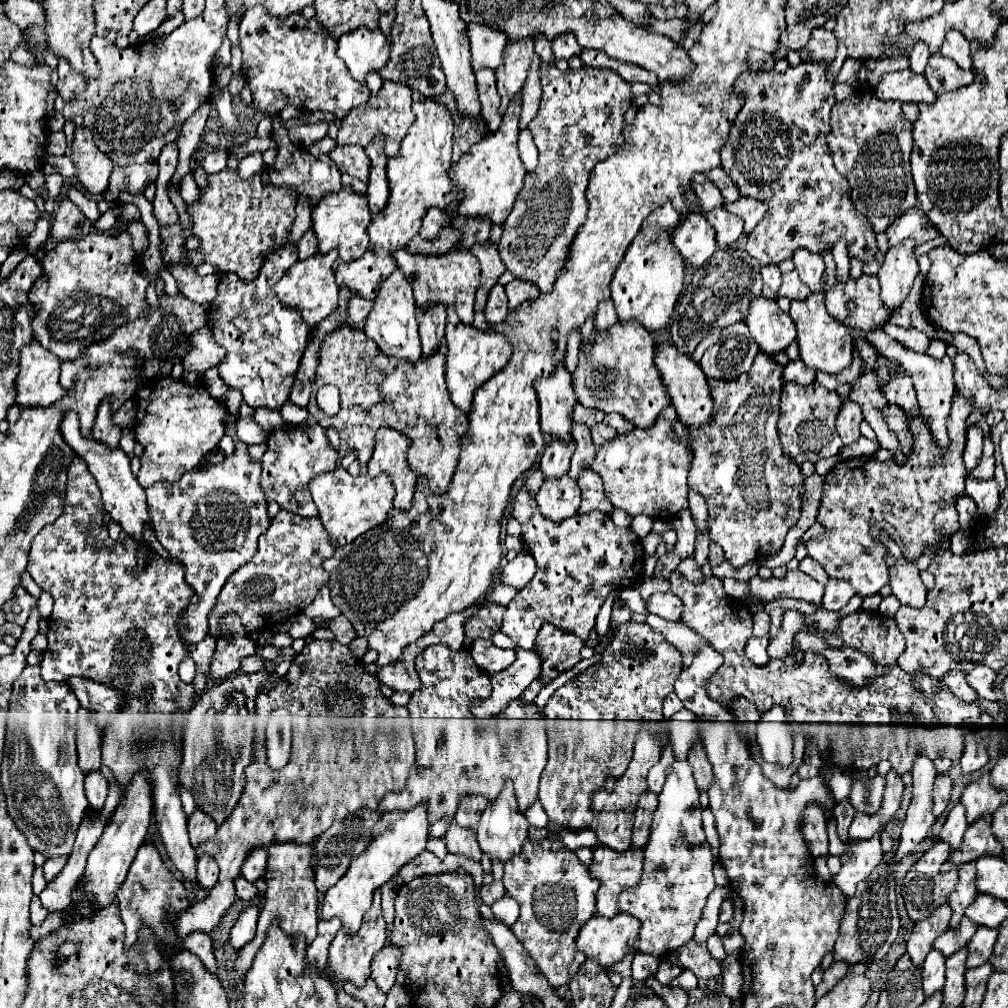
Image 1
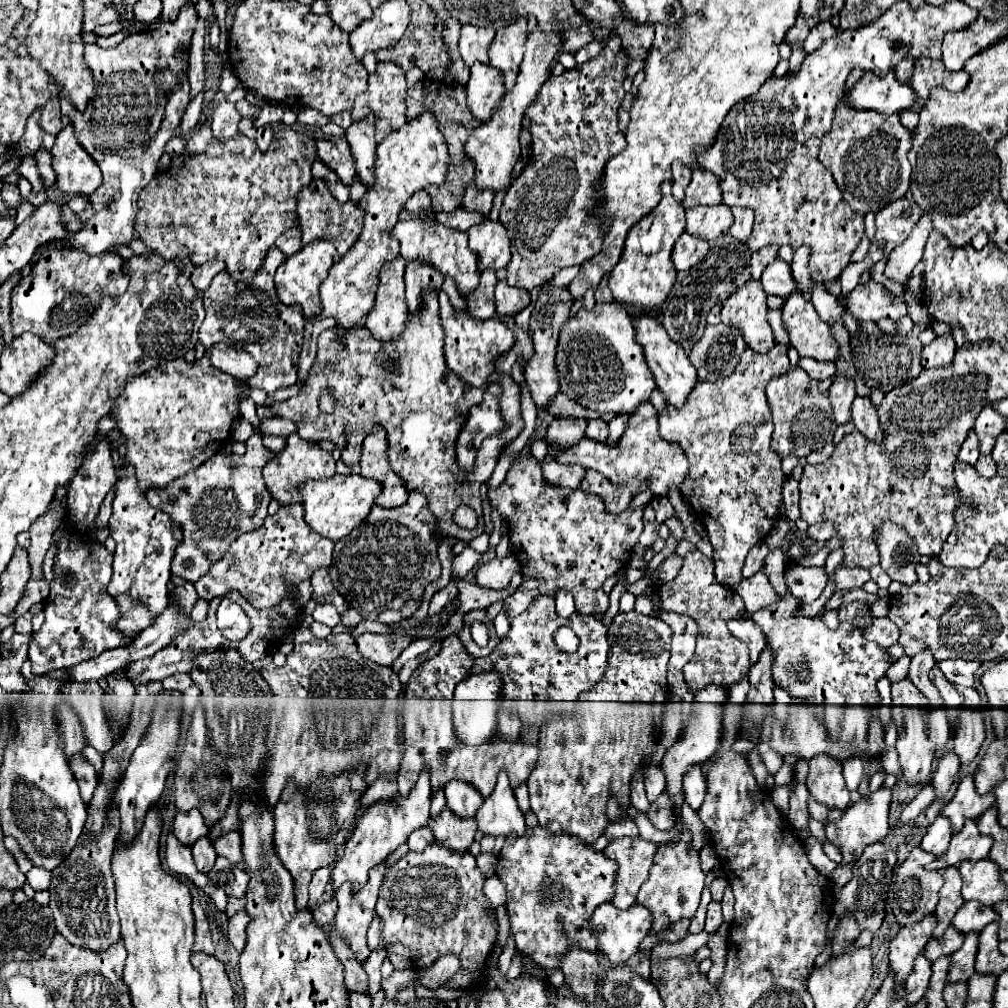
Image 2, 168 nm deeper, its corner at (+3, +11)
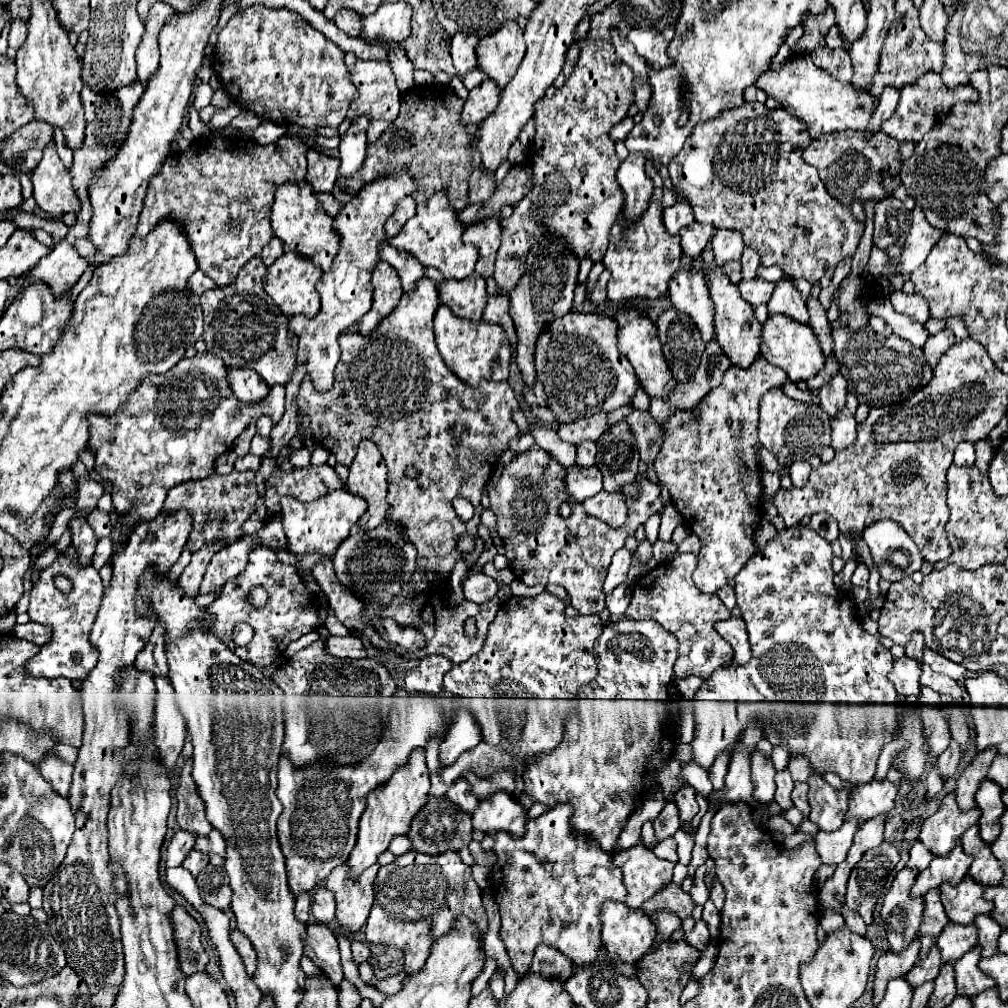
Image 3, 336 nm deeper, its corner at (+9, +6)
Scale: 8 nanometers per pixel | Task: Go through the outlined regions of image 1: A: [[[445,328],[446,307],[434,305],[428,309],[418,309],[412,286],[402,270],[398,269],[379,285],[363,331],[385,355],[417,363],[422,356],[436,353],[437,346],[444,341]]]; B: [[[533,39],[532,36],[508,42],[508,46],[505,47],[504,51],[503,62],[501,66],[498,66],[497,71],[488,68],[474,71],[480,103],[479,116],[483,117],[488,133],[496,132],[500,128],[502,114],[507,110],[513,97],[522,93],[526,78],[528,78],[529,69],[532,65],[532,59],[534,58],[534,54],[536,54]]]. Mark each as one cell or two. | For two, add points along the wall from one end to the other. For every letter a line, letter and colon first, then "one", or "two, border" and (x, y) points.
A: two, border (417, 308), (415, 310), (415, 318), (421, 353), (423, 355)
B: two, border (496, 71), (495, 84), (499, 98), (498, 109), (501, 114)

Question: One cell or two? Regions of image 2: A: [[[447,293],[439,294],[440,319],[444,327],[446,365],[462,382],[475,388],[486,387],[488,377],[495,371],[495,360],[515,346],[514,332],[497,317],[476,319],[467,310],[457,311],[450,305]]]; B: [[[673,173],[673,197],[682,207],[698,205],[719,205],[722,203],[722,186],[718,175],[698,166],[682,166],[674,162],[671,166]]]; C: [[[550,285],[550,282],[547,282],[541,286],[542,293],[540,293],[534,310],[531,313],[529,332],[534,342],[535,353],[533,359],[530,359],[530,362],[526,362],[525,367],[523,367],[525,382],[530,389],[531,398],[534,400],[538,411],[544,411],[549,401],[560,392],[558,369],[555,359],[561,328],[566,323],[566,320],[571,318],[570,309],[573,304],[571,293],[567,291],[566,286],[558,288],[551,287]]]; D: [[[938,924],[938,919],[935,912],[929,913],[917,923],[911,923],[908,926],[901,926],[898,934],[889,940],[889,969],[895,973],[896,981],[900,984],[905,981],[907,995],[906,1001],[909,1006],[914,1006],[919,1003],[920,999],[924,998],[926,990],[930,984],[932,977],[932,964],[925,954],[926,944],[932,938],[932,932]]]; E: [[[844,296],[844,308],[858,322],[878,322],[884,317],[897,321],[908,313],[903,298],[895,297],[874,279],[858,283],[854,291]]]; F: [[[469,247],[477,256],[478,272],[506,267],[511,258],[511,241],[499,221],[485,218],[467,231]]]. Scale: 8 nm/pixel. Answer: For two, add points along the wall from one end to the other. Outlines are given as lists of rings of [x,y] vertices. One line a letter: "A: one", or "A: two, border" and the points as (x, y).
A: one
B: two, border (693, 167), (687, 186), (681, 204)
C: one
D: two, border (924, 952), (913, 961), (913, 966), (905, 980)
E: one
F: one

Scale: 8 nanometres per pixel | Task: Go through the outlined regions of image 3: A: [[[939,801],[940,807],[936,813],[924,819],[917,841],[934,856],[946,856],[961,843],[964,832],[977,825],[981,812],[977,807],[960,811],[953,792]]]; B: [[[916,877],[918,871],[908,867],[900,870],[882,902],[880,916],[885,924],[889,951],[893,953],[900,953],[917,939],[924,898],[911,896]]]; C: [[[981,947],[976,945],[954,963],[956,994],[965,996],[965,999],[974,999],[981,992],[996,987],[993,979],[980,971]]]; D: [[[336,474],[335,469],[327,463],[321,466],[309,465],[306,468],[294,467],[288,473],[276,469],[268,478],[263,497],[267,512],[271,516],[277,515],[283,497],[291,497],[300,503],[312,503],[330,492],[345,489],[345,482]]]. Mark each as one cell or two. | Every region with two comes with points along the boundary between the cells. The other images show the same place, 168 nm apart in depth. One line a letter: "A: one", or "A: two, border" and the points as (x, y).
A: one
B: one
C: one
D: one

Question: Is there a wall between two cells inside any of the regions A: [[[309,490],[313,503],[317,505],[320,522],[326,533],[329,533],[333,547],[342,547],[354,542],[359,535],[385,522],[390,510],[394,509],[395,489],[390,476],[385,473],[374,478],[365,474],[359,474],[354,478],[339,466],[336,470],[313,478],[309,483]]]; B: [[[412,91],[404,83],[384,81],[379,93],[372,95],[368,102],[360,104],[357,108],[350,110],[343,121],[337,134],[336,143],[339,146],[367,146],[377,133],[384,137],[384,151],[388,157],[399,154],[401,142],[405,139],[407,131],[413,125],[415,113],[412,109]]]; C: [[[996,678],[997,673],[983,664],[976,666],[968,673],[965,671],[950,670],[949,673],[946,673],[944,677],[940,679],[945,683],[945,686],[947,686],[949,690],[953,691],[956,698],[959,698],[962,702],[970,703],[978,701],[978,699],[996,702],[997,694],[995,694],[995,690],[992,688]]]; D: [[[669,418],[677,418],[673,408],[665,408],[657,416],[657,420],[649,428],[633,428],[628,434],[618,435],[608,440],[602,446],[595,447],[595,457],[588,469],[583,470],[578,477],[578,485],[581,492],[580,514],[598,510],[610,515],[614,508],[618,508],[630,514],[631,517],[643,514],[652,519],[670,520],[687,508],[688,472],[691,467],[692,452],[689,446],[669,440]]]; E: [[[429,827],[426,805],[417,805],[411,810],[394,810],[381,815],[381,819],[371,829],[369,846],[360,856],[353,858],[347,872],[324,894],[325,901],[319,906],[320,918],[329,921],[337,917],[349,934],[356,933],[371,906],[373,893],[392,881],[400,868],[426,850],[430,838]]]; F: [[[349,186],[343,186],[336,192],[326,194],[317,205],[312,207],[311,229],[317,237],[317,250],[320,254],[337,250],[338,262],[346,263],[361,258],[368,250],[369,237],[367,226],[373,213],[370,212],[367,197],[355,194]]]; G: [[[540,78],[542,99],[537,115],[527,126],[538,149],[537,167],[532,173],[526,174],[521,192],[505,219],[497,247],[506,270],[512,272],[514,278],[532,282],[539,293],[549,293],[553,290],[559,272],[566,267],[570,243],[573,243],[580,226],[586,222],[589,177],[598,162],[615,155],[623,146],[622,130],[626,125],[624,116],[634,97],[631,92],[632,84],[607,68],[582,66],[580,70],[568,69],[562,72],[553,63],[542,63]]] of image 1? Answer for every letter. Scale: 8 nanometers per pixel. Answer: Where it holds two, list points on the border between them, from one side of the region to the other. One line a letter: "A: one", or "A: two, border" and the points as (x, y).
A: one
B: one
C: two, border (966, 673), (966, 681), (978, 698)
D: two, border (588, 469), (592, 469), (600, 477), (605, 497), (614, 507)
E: one
F: one
G: one

